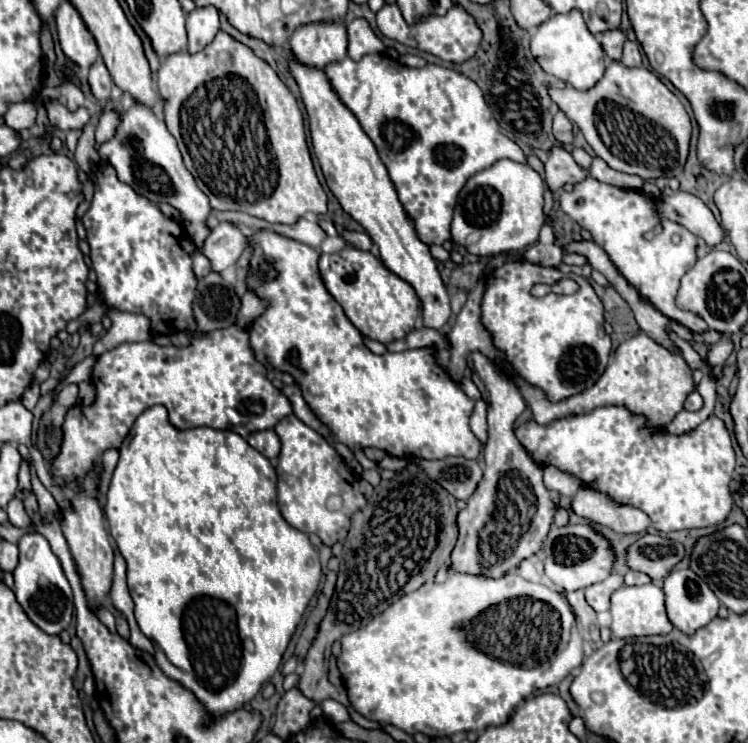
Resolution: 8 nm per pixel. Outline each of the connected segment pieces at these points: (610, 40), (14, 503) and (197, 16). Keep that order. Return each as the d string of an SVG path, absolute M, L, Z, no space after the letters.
M616 28L616 30L606 30L604 34L598 34L598 40L610 60L620 60L622 58L622 46L626 42L626 34Z
M14 498L9 502L6 508L6 512L9 522L15 527L23 528L33 524L30 517L25 511L23 502L21 500L18 500L18 498Z
M202 6L188 12L186 18L186 30L188 30L188 52L198 52L204 46L208 46L216 32L220 30L218 22L218 10L214 6Z

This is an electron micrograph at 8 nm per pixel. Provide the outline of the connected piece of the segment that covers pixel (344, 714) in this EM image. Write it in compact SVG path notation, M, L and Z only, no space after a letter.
M333 699L324 700L321 707L326 718L335 724L351 720L347 708Z

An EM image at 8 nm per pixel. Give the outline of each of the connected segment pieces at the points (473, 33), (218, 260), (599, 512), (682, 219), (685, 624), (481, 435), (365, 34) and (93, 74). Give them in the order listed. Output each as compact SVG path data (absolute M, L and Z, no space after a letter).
M384 4L384 8L380 8L380 12L376 14L376 24L384 36L398 40L404 46L418 48L422 52L430 52L452 64L464 64L468 58L472 58L472 54L476 54L478 44L482 40L482 30L476 26L476 20L460 4L452 4L452 8L444 16L428 14L424 18L416 20L412 26L406 24L406 20L396 4Z
M220 222L206 238L200 250L212 262L214 272L222 272L236 264L244 248L250 244L248 234L234 222Z
M580 488L572 498L572 510L622 534L640 534L650 526L650 518L642 510L632 506L618 506L608 496L588 488Z
M678 190L678 192L670 194L670 196L660 198L660 200L658 200L658 210L662 212L664 218L674 220L674 222L678 222L678 224L684 224L692 234L696 234L698 238L704 238L704 242L706 242L708 246L718 246L722 240L728 240L728 232L716 222L712 210L710 210L698 196L694 196L694 194L690 194L690 192Z
M690 568L672 570L664 578L664 594L668 618L684 634L694 634L718 616L716 594Z
M478 400L476 402L476 408L472 412L472 418L470 418L470 428L474 432L474 436L484 444L486 442L486 402L484 400Z
M364 18L352 20L350 24L346 24L346 28L348 28L348 56L352 60L360 60L362 56L374 52L384 52L382 40L374 34L374 30Z
M98 58L92 66L90 66L90 74L88 74L88 84L92 94L98 100L108 100L110 98L110 86L112 86L112 78L108 74L108 68L104 66L104 62Z

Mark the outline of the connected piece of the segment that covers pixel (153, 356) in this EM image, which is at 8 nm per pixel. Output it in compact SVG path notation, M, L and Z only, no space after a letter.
M230 326L224 330L208 332L204 338L192 338L192 344L188 348L176 348L174 344L158 346L156 342L126 342L118 348L104 352L96 358L94 372L92 372L92 384L96 386L96 402L92 406L74 406L64 422L64 440L62 440L62 452L52 464L52 474L56 480L60 480L66 488L76 490L78 482L84 478L86 470L92 468L94 462L100 460L104 450L108 448L120 448L124 436L128 434L134 420L150 406L164 404L170 414L170 422L176 428L188 428L186 416L194 418L194 426L212 426L218 430L226 430L228 426L240 428L246 426L248 436L258 430L270 430L280 422L284 416L292 414L290 400L266 378L266 366L256 360L256 354L252 356L250 336L246 328Z

